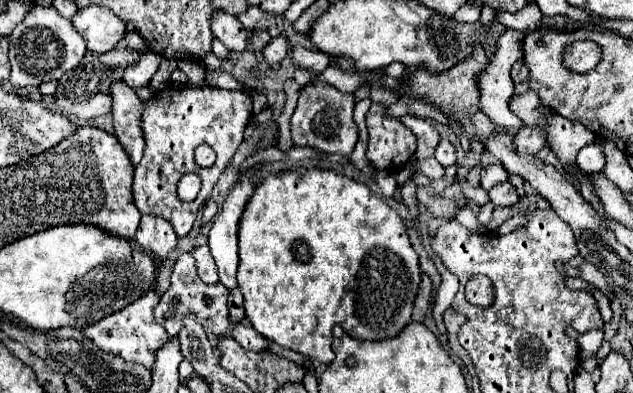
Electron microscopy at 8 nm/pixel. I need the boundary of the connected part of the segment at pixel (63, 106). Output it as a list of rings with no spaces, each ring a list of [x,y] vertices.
[[[119,48],[105,54],[99,52],[87,52],[83,60],[73,68],[71,72],[63,74],[63,78],[57,82],[57,94],[55,104],[65,116],[77,116],[83,120],[93,120],[97,116],[105,116],[111,112],[111,84],[115,80],[123,80],[123,70],[127,64],[133,64],[139,60],[139,54],[135,50]]]

